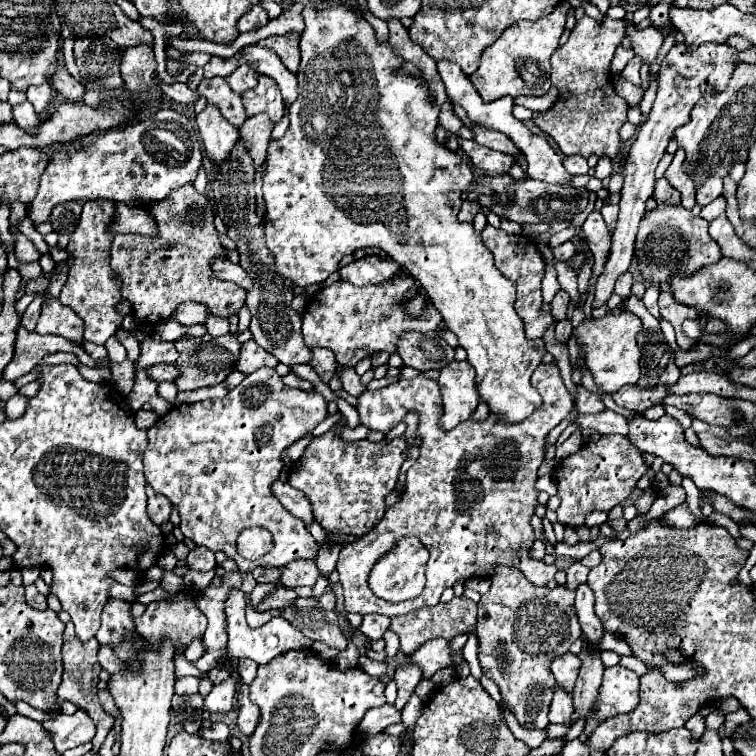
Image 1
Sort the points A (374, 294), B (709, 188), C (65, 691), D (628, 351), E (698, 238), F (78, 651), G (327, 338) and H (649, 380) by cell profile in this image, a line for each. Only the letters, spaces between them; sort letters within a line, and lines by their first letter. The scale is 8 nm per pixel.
A G
B
C F
D
E
H

